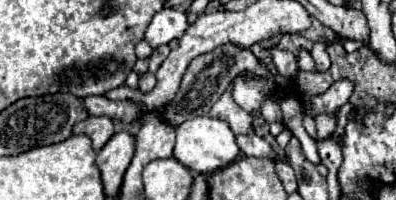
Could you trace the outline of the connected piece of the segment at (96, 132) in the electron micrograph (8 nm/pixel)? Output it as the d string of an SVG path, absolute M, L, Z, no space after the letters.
M88 116L86 120L74 124L74 134L86 134L92 138L92 146L98 152L114 134L114 124L108 116Z

